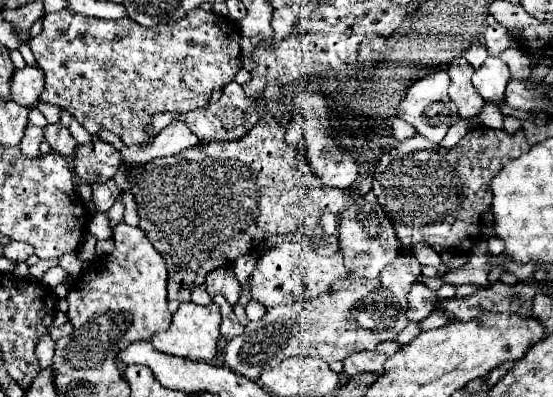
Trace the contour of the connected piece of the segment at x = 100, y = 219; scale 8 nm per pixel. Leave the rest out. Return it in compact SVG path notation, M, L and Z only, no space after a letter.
M96 212L96 216L88 224L88 232L92 232L98 240L112 238L112 228L108 220L108 212Z

